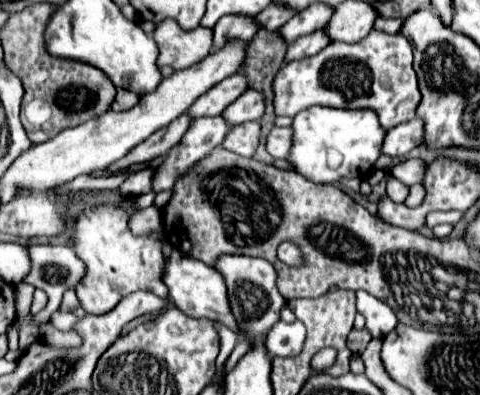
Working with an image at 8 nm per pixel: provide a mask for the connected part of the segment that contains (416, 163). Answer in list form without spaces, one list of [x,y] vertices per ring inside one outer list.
[[[407,160],[407,162],[401,162],[397,166],[391,168],[391,174],[401,180],[403,184],[407,186],[413,186],[413,184],[421,184],[423,182],[423,176],[425,176],[425,166],[421,160]]]

